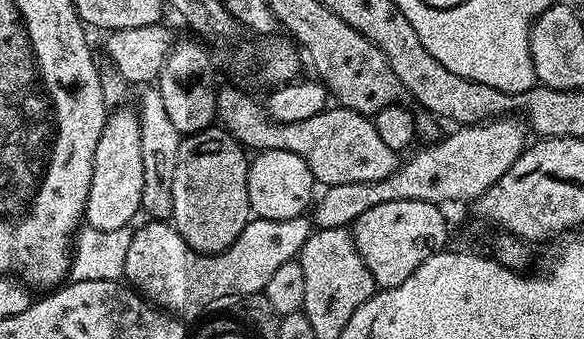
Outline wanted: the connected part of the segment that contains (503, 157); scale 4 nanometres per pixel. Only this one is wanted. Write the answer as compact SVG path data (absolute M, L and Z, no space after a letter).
M496 117L484 124L462 125L454 129L447 138L442 137L434 144L426 145L421 148L413 158L407 159L387 178L379 182L357 182L339 183L328 185L324 192L316 199L311 210L312 223L321 229L344 228L353 224L357 217L369 210L372 206L381 205L382 202L413 200L429 201L431 203L446 204L451 200L474 201L479 198L481 193L489 188L493 182L500 180L501 176L509 170L526 147L526 129L515 120L514 117Z

